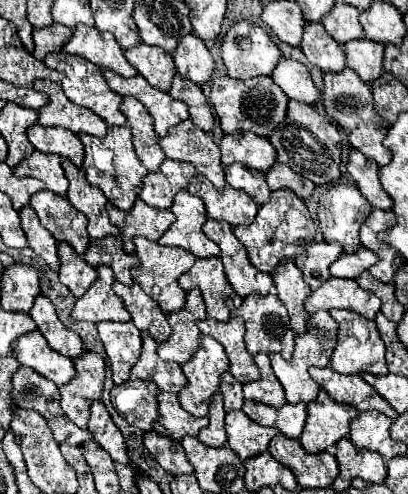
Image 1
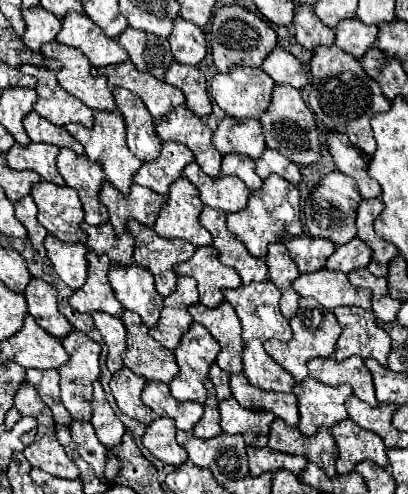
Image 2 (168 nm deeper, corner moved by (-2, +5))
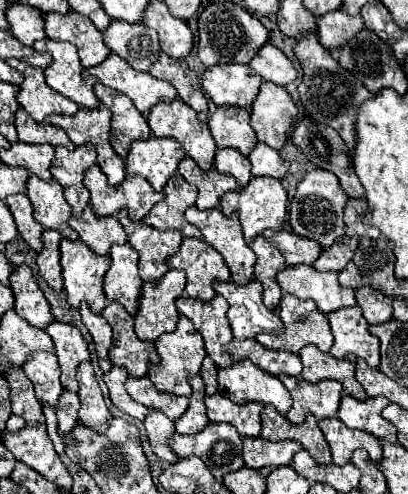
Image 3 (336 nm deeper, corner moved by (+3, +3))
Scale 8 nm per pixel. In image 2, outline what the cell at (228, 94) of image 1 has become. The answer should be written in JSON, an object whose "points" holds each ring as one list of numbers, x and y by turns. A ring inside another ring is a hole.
{"points":[[240,67,228,73,218,73,210,81,210,91,214,101,228,117,234,119,260,119,270,107,274,87,276,83,272,81,272,77,268,77,262,69,254,69,254,67]]}

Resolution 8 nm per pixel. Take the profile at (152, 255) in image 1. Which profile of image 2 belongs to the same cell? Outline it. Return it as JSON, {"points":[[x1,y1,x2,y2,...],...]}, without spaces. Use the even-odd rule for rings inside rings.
{"points":[[134,219,128,221,128,231,136,239,134,263,152,273,156,291,162,297,172,295,176,291,174,267,188,261,194,255,196,247,180,239,162,239,154,233,154,229,148,229]]}

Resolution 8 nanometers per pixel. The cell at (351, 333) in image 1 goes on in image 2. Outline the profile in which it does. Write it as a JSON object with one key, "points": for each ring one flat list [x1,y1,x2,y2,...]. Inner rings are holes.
{"points":[[336,307,334,315,342,325,342,335,334,355,338,361,358,355,362,359,374,357,380,365,386,365,386,357,390,353,390,335,376,325,372,309]]}

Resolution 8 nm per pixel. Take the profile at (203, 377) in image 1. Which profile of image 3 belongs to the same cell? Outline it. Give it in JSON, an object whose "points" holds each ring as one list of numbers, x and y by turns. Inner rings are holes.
{"points":[[179,317,175,331,161,335,155,341,155,351,159,355,159,363,151,363,147,377,155,383,155,387,159,387,159,391,167,391,173,395,191,395,191,385,187,383,187,379,195,373,199,373,201,369,201,361,207,355,205,347,203,347,203,337,195,331,193,323,187,317]]}

